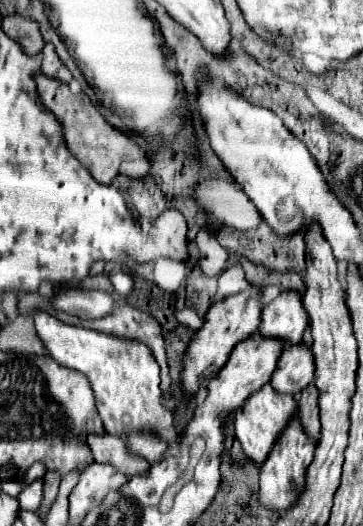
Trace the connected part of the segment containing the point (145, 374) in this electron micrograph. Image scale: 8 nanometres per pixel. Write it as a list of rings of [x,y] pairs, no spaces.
[[[35,310],[33,320],[37,334],[43,346],[49,350],[51,358],[57,360],[61,366],[79,370],[87,376],[95,396],[97,412],[101,414],[107,434],[129,436],[131,430],[147,430],[155,428],[157,424],[159,428],[171,428],[175,424],[173,414],[161,404],[159,364],[155,362],[155,356],[147,344],[63,324],[43,310]]]

